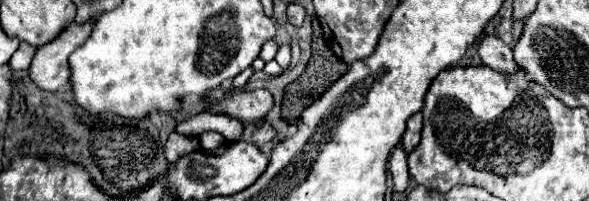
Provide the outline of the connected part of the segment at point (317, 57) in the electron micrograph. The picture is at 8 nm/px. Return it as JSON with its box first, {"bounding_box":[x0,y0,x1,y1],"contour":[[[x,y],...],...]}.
{"bounding_box":[282,17,348,123],"contour":[[[316,17],[312,19],[312,27],[314,27],[312,57],[310,57],[310,61],[308,61],[304,73],[302,73],[294,83],[290,83],[290,85],[286,87],[286,95],[284,95],[284,99],[282,99],[282,117],[286,117],[290,123],[298,121],[298,117],[302,115],[302,111],[304,111],[308,105],[312,105],[332,83],[336,83],[336,81],[348,71],[348,65],[346,65],[344,61],[340,61],[340,59],[332,53],[332,49],[328,47],[328,43],[324,41],[324,37],[322,37],[322,27],[320,27],[320,23],[318,23]]]}

